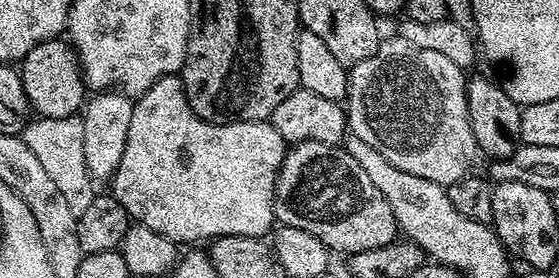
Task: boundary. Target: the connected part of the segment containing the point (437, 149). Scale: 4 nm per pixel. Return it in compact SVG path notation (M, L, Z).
M399 37L393 39L385 38L381 42L380 47L372 56L361 63L353 63L350 67L350 87L360 98L360 131L359 138L363 139L369 147L372 147L378 153L382 153L382 157L386 157L386 161L390 161L390 165L394 165L398 169L402 169L406 173L414 173L414 177L422 177L431 183L441 185L449 185L458 182L469 174L468 166L472 163L472 158L477 158L478 148L474 141L474 133L472 132L472 122L468 116L468 84L466 82L465 68L454 65L454 61L450 61L450 57L445 57L442 53L434 53L434 49L418 49L418 45L414 45L410 41Z

